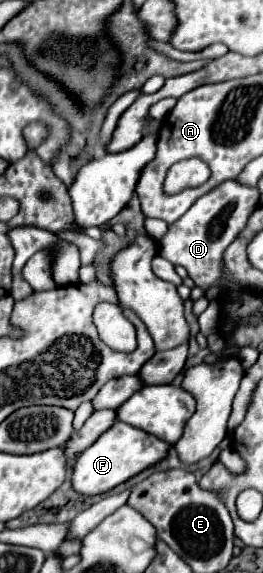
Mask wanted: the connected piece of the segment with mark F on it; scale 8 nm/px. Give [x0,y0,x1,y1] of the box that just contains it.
[72,421,174,495]

